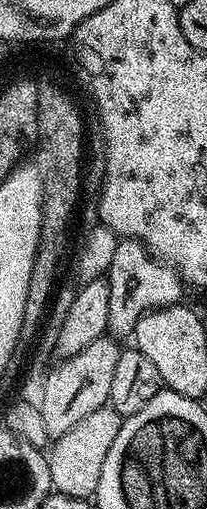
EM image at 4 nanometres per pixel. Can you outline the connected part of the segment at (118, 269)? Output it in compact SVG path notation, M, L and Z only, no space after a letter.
M122 238L118 241L115 260L111 260L107 271L107 281L111 294L107 310L111 310L111 304L113 310L117 308L117 312L113 312L113 322L117 322L119 326L129 326L133 322L133 318L129 318L131 308L135 316L142 317L149 310L157 310L161 306L175 306L182 301L183 283L177 271L160 258L154 258L149 249L142 242L136 242L134 238Z

